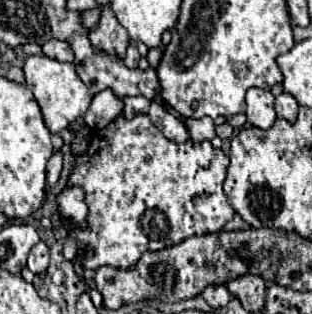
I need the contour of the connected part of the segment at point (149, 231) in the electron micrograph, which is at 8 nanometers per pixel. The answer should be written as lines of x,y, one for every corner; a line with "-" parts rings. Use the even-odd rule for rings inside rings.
135,115
131,119
127,117
117,117
113,123
109,123
107,127
103,129
95,129
91,131
89,135
89,147
85,153
77,155
75,157
75,165
73,165
73,171
69,175
69,181
67,181
67,187
81,187
83,193
85,193
85,203
89,207
89,213
87,213
87,225
85,229
73,225
71,221
65,221
67,225
67,239
63,243
63,257
67,261
75,261
79,259
83,269
99,269
99,267
115,267
115,269
133,269
137,265
137,261
141,259
143,253
147,251
159,251
159,249
165,249
165,247
171,247
171,245
177,245
181,243
183,239
191,237
191,235
207,235
207,233
215,233
215,231
221,231
225,227
227,221
233,219
235,211
233,207
229,205
229,199
225,197
223,193
223,181
225,181
225,173
227,173
227,165
229,165
229,159
225,157
225,153
221,149
215,149
209,141
203,141
199,145
193,145
193,141
185,141
185,143
175,143
175,141
169,141
163,137
163,133
149,121
147,115

